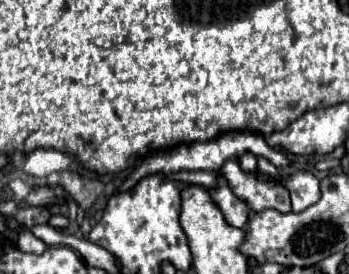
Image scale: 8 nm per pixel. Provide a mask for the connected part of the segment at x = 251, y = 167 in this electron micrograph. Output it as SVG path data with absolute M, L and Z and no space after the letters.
M243 153L241 157L237 157L237 163L247 173L255 173L257 171L257 161L255 161L255 155L253 153Z

